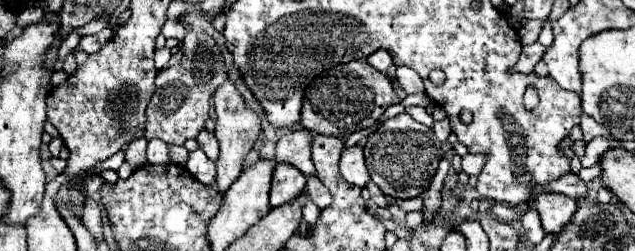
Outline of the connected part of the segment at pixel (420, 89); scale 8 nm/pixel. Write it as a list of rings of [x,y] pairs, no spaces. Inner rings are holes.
[[[398,65],[396,67],[396,77],[402,85],[402,89],[412,95],[412,93],[424,93],[424,83],[420,79],[420,75],[416,71],[412,71],[410,67],[404,67],[404,65]]]

